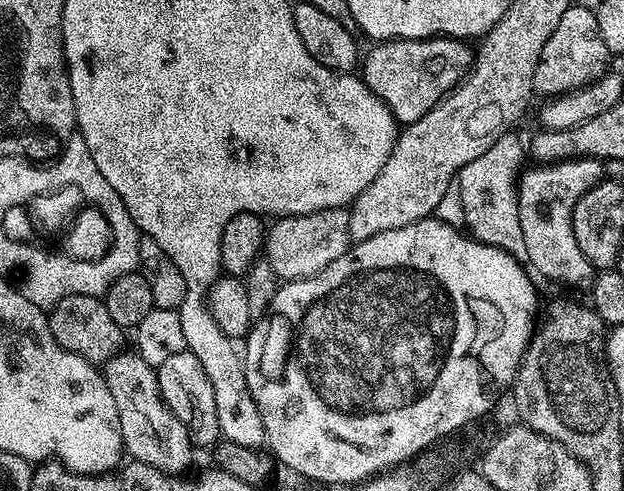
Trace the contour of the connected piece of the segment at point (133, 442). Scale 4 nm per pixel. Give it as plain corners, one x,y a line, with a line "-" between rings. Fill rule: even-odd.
122,350
103,365
103,375
111,398
115,398
115,410
119,410
119,430
124,451
130,457
147,466
155,466
170,474
181,474
193,460
195,445
189,441
187,430
159,394
159,382
155,368
136,351

